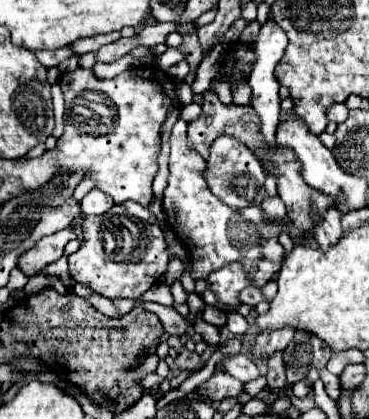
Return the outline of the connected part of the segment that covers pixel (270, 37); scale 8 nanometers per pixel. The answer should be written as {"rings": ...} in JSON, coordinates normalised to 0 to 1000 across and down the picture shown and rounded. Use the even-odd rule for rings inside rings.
{"rings":[[[734,45],[707,64],[707,79],[696,98],[686,103],[686,126],[691,126],[691,150],[680,160],[680,174],[669,184],[686,227],[680,227],[680,255],[707,274],[707,317],[715,339],[724,344],[729,360],[743,363],[751,356],[745,320],[751,298],[756,298],[756,193],[745,189],[745,155],[767,136],[767,122],[778,112],[778,88],[772,74],[745,60]]]}

